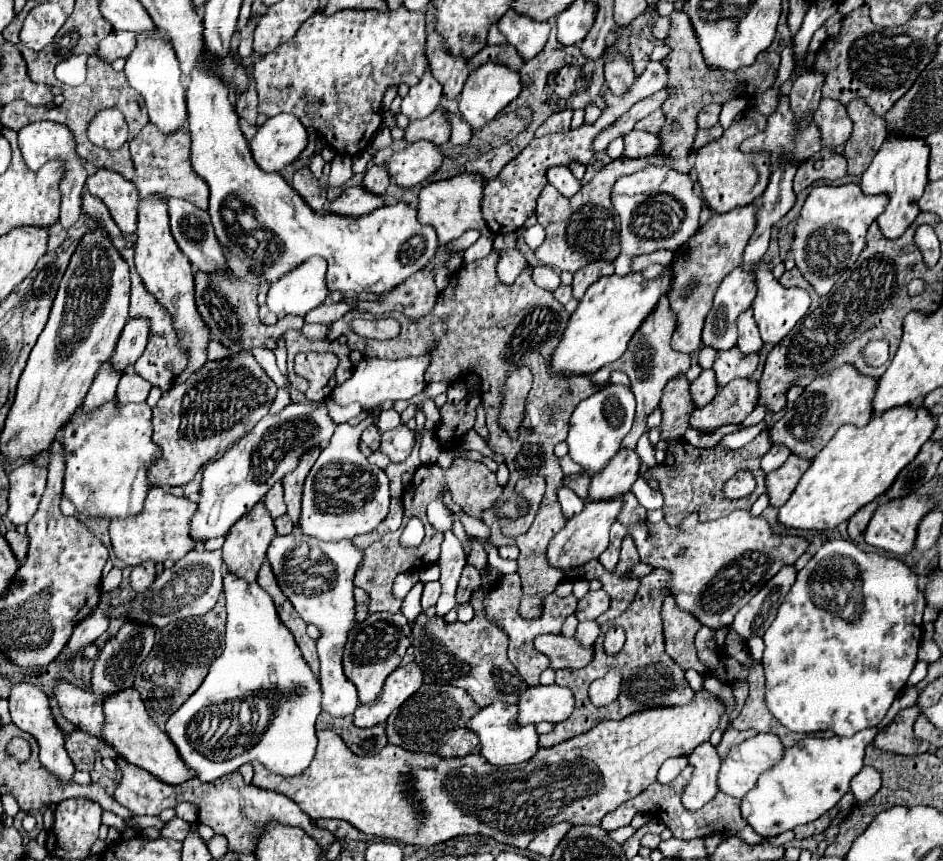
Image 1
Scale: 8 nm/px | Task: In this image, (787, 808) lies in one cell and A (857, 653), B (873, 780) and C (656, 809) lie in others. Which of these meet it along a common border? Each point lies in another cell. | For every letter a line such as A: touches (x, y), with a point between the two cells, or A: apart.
A: touches (855, 732)
B: touches (853, 778)
C: touches (740, 813)

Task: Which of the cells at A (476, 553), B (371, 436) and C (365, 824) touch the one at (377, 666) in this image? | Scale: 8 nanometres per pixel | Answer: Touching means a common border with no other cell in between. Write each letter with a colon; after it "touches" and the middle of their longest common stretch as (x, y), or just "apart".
A: apart
B: apart
C: apart

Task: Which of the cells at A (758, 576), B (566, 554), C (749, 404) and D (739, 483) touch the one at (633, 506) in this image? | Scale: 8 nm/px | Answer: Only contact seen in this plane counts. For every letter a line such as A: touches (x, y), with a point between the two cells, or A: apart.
A: touches (631, 524)
B: touches (620, 508)
C: apart
D: apart

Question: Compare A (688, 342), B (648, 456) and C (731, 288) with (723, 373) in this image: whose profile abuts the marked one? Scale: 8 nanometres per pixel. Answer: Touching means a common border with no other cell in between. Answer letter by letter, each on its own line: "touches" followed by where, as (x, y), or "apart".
A: apart
B: apart
C: touches (727, 350)

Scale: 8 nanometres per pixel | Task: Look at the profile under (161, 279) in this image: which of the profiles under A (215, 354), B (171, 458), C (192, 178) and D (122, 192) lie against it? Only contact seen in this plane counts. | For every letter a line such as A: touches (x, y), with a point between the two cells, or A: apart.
A: touches (207, 349)
B: touches (200, 368)
C: touches (151, 197)
D: touches (137, 216)

